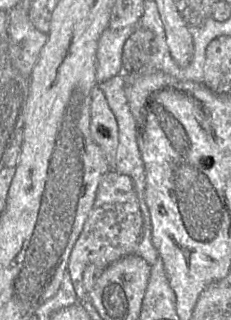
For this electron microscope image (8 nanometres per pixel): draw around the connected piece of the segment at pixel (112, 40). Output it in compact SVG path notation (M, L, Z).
M127 26L120 29L107 27L101 34L96 52L96 80L98 84L115 75L120 75L123 46L135 27Z

